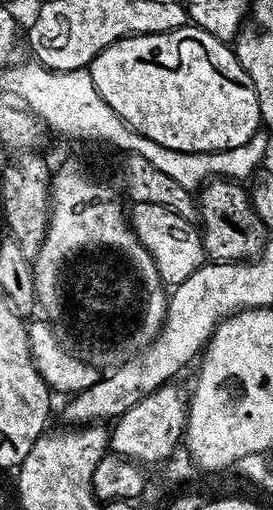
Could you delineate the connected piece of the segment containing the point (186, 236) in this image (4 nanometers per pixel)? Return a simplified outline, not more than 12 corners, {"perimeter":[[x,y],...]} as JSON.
{"perimeter":[[135,203],[130,224],[165,286],[205,264],[193,222]]}

